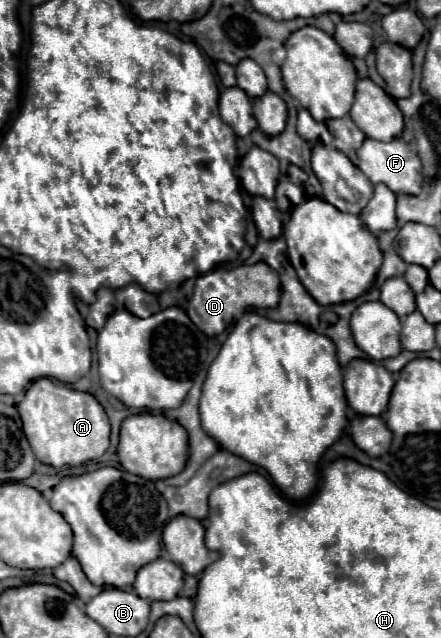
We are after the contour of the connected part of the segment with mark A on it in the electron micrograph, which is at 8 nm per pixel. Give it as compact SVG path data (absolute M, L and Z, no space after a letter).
M37 379L25 391L25 399L17 409L23 421L23 433L29 439L35 457L55 469L63 465L83 465L85 461L101 457L109 447L109 419L97 399L89 393L55 385L51 379Z

